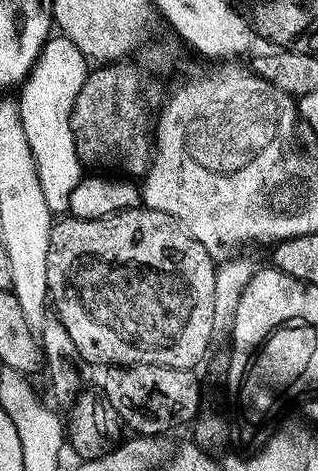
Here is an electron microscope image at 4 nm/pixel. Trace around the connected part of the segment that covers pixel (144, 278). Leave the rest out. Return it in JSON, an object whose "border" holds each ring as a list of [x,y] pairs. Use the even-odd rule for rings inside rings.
{"border":[[[142,204],[104,218],[63,217],[54,223],[49,236],[48,291],[50,301],[53,303],[53,310],[68,330],[73,344],[76,345],[78,357],[87,364],[103,362],[104,367],[132,366],[133,364],[157,364],[182,370],[198,367],[198,362],[203,357],[203,361],[208,357],[215,333],[213,328],[213,292],[215,291],[217,262],[211,257],[209,251],[176,218],[160,210],[148,210]]]}

